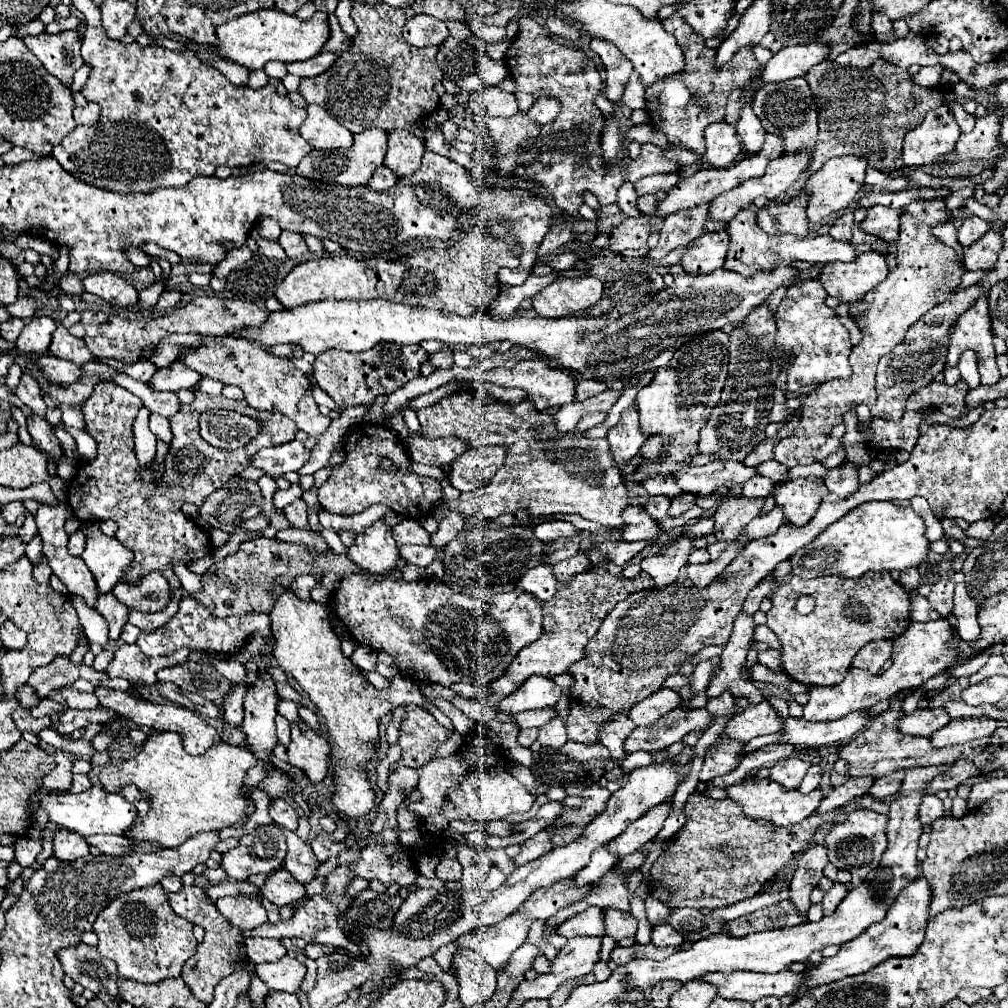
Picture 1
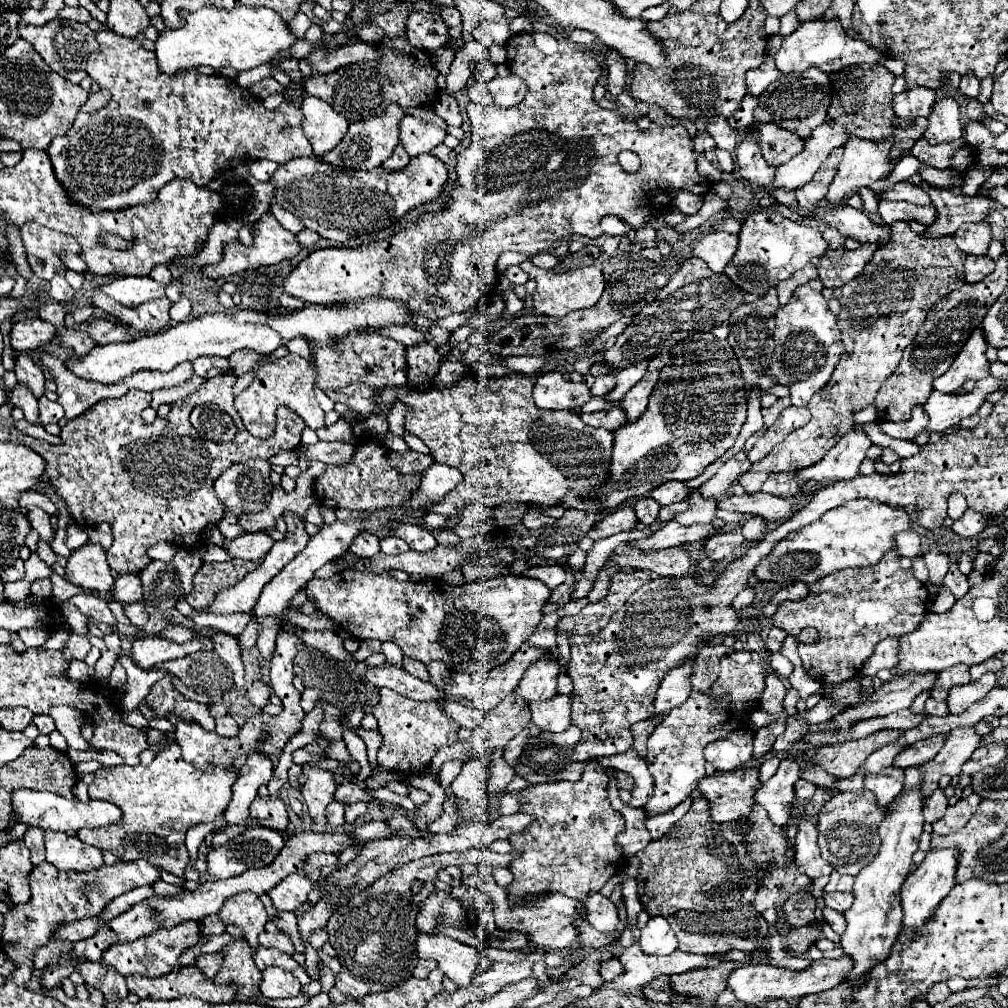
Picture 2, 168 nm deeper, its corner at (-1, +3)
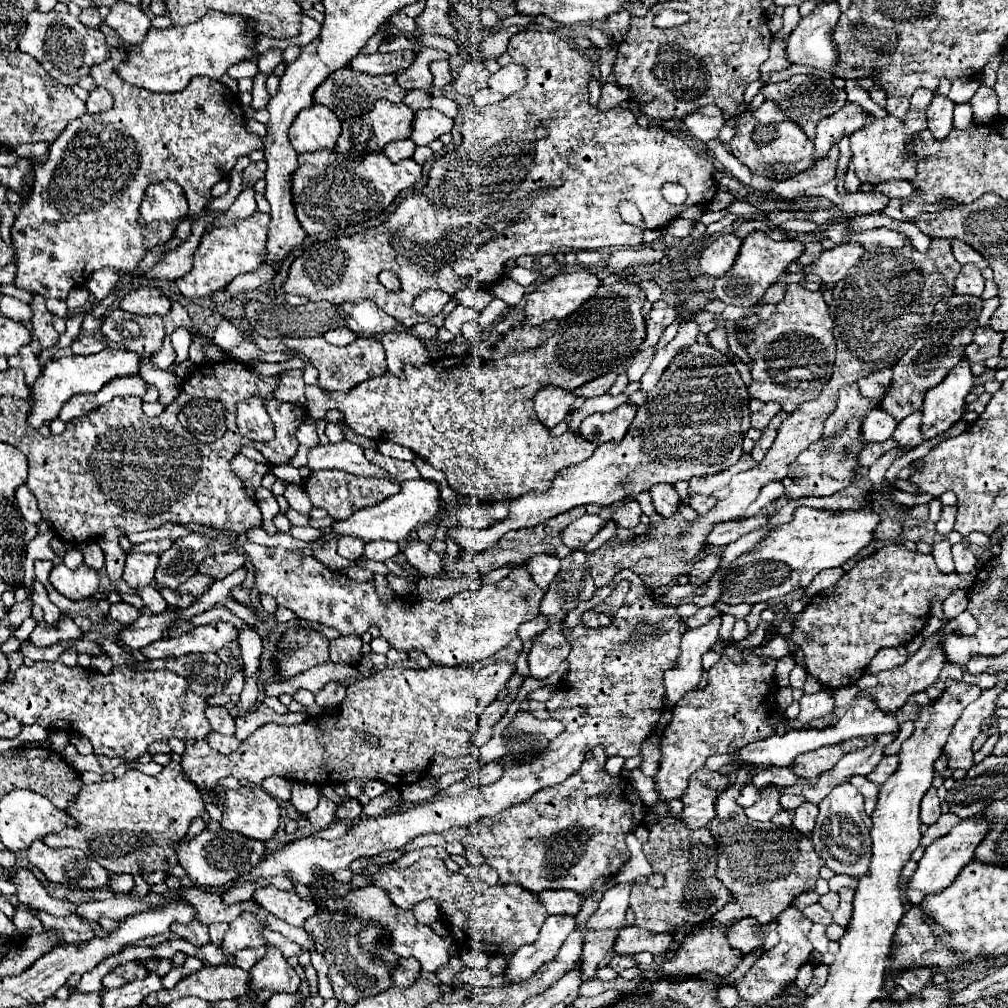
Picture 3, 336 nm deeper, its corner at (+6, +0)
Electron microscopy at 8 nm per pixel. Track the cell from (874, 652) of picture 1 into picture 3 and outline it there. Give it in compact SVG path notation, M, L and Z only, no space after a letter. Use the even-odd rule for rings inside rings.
M900 644L900 646L894 646L894 648L882 648L870 662L870 666L866 668L868 672L872 674L878 674L882 670L890 670L894 666L900 666L902 662L906 662L906 646Z

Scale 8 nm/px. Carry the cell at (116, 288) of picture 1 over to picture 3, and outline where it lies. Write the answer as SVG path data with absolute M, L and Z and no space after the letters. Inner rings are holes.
M142 286L130 294L126 294L120 302L120 308L132 314L140 314L140 316L166 316L170 312L172 302L164 296L164 292L160 288L154 286Z

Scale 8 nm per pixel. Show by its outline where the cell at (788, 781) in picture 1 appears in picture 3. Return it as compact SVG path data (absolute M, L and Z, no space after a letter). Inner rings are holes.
M766 788L766 790L762 792L762 798L760 798L754 806L746 808L746 816L748 816L750 820L760 820L760 822L770 820L774 814L778 814L778 812L782 810L778 798L780 798L780 796L778 796L778 790Z

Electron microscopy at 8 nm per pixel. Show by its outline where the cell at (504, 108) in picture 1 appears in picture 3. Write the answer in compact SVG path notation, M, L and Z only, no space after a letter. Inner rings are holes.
M508 64L504 68L500 68L496 74L490 76L490 84L488 88L492 92L500 92L500 94L514 94L518 92L522 86L526 84L526 68L522 64Z

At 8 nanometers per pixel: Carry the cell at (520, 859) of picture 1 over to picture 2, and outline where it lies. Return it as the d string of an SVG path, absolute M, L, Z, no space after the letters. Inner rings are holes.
M467 849L463 853L443 853L425 857L419 861L405 863L395 871L387 873L383 879L377 879L371 887L353 895L345 907L339 907L327 921L329 943L333 945L339 961L341 973L335 979L337 989L343 995L353 995L355 999L363 999L369 993L387 991L397 983L413 977L413 967L417 967L417 951L413 951L413 943L417 943L417 903L413 901L411 885L413 881L433 883L437 879L437 871L457 865L491 865L491 867L507 867L513 859L517 859L517 851L509 853L493 853L491 849Z

